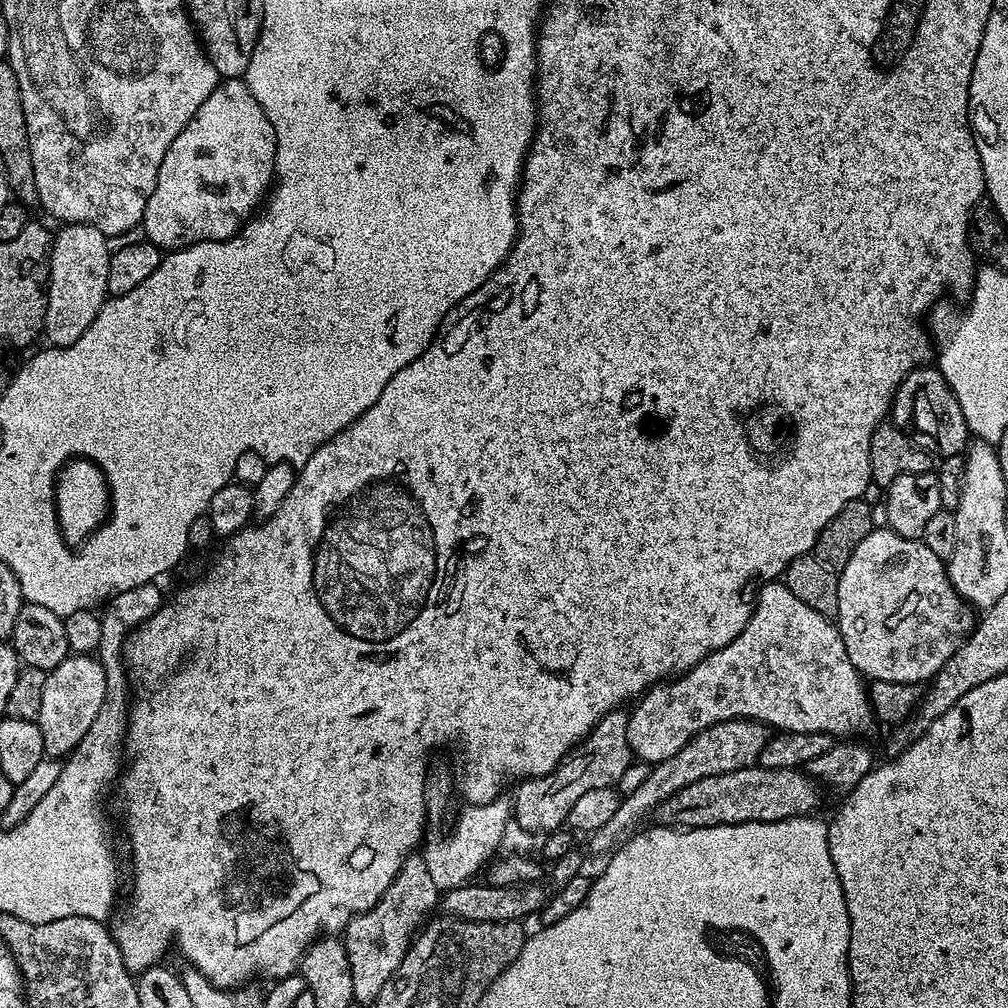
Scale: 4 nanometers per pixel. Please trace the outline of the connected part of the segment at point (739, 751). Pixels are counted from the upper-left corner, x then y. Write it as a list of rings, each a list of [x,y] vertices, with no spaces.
[[[727,720],[702,730],[689,744],[682,746],[682,750],[678,750],[674,758],[666,758],[661,764],[651,765],[649,772],[652,773],[649,776],[647,773],[641,779],[638,790],[621,799],[618,810],[614,810],[614,818],[610,818],[606,826],[591,833],[593,850],[604,852],[603,854],[611,853],[641,827],[639,824],[643,822],[647,812],[648,815],[655,813],[660,804],[666,802],[666,798],[690,786],[692,782],[698,782],[698,778],[730,774],[730,770],[753,767],[759,761],[760,754],[769,738],[769,729],[756,720]]]

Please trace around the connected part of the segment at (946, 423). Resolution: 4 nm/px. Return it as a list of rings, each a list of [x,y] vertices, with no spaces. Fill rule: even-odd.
[[[921,366],[906,374],[892,400],[890,420],[897,428],[911,434],[919,448],[936,458],[959,456],[970,443],[962,406],[958,406],[958,398],[954,398],[952,387],[936,366]]]

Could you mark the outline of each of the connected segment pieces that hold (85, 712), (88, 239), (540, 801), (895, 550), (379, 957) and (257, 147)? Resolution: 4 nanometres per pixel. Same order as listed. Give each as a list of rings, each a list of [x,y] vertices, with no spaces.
[[[70,654],[47,673],[46,686],[42,686],[42,710],[36,719],[42,730],[45,757],[64,758],[74,751],[86,730],[94,726],[98,710],[102,710],[102,698],[106,698],[106,674],[95,655]]]
[[[64,224],[61,227],[61,232],[58,231],[53,235],[52,238],[52,253],[48,255],[48,286],[47,294],[48,301],[46,302],[46,318],[44,319],[44,331],[42,333],[43,339],[47,341],[49,345],[65,348],[70,346],[74,342],[78,342],[78,338],[82,338],[82,334],[86,334],[86,330],[90,330],[90,322],[94,322],[94,318],[98,318],[98,310],[102,310],[105,300],[109,299],[108,287],[106,286],[106,273],[110,271],[110,258],[112,257],[112,252],[108,244],[110,244],[109,237],[102,234],[102,230],[98,230],[94,226],[89,224]]]
[[[613,710],[592,725],[592,732],[584,737],[560,764],[545,776],[533,776],[515,785],[516,797],[510,803],[519,826],[535,834],[555,832],[567,821],[570,806],[589,790],[602,790],[616,786],[626,768],[634,761],[630,742],[626,738],[628,712]]]
[[[887,526],[874,528],[870,534],[862,540],[861,545],[851,554],[850,561],[846,566],[840,569],[837,575],[838,584],[838,610],[836,611],[836,625],[843,636],[843,642],[846,645],[847,657],[861,676],[869,681],[881,680],[891,684],[915,684],[917,686],[931,681],[933,676],[942,670],[942,666],[950,660],[964,641],[967,640],[969,633],[976,625],[976,618],[973,609],[961,599],[960,595],[954,590],[953,584],[948,578],[947,565],[945,561],[938,558],[936,554],[922,540],[912,540],[902,538],[897,532]]]
[[[413,854],[404,859],[398,874],[394,878],[394,882],[390,882],[386,894],[382,894],[382,898],[378,903],[370,910],[355,916],[345,926],[342,939],[346,954],[350,958],[350,982],[354,982],[352,998],[357,1005],[370,1006],[378,998],[378,994],[382,994],[382,986],[386,986],[386,982],[390,982],[390,978],[398,970],[398,966],[402,962],[402,958],[407,954],[410,943],[417,935],[418,929],[432,914],[430,913],[432,907],[435,904],[437,907],[441,896],[441,889],[436,888],[434,886],[434,878],[430,878],[430,869],[426,867],[423,855]]]
[[[221,79],[210,98],[198,106],[198,114],[190,118],[182,134],[170,142],[170,150],[166,150],[162,166],[158,166],[158,182],[154,186],[154,194],[150,194],[146,202],[142,221],[143,235],[149,244],[161,250],[188,248],[191,244],[207,240],[229,240],[257,211],[258,205],[273,187],[275,175],[276,139],[274,126],[270,126],[270,118],[266,118],[266,110],[258,106],[258,98],[250,94],[243,79]]]

